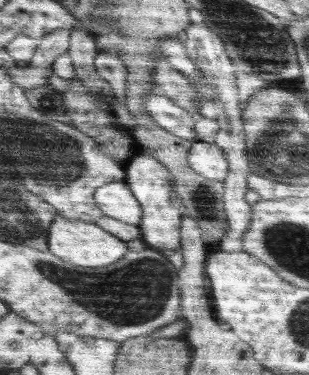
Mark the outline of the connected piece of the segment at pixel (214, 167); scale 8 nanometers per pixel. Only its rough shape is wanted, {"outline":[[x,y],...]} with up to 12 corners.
{"outline":[[193,141],[187,162],[210,181],[222,182],[229,167],[216,144]]}

